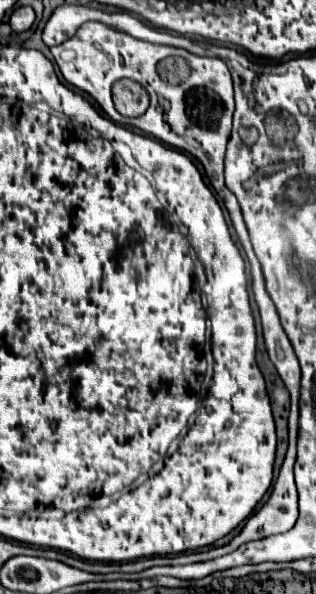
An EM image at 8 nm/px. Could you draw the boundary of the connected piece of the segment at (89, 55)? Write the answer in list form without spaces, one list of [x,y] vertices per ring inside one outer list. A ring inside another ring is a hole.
[[[86,22],[78,28],[78,32],[62,42],[60,46],[50,48],[64,80],[86,94],[90,94],[100,108],[106,112],[106,116],[122,126],[134,126],[156,140],[182,150],[186,154],[192,154],[206,172],[206,178],[210,180],[212,188],[218,192],[218,196],[224,200],[224,206],[230,214],[232,226],[238,234],[238,240],[246,252],[246,258],[250,262],[250,274],[252,274],[252,292],[254,300],[260,310],[260,320],[262,320],[262,334],[266,342],[268,356],[272,364],[278,370],[278,376],[282,378],[284,386],[290,392],[290,416],[288,416],[288,452],[284,458],[284,464],[280,468],[280,474],[272,486],[270,500],[244,524],[240,534],[226,546],[222,548],[210,548],[202,552],[190,552],[190,554],[176,554],[176,556],[154,556],[154,558],[142,558],[136,562],[120,562],[114,564],[114,572],[140,572],[150,566],[158,564],[192,564],[192,562],[202,562],[202,560],[212,560],[216,556],[224,556],[238,546],[250,542],[250,540],[260,540],[260,528],[264,528],[264,520],[282,520],[282,518],[298,518],[298,494],[296,494],[296,484],[294,484],[294,460],[296,460],[296,434],[298,434],[298,400],[300,400],[300,366],[296,360],[296,354],[290,346],[288,336],[282,330],[280,318],[276,314],[276,308],[272,306],[272,300],[264,288],[264,278],[260,270],[260,262],[252,250],[250,236],[238,206],[236,196],[226,188],[224,184],[224,152],[226,152],[226,142],[230,138],[230,128],[232,128],[232,112],[234,112],[234,94],[232,94],[232,78],[228,66],[220,58],[208,58],[208,56],[196,56],[184,48],[172,48],[164,44],[152,44],[146,40],[132,38],[126,32],[114,30],[110,26],[104,26],[102,22]],[[120,78],[132,78],[138,84],[142,84],[148,94],[150,94],[150,108],[138,116],[138,118],[126,118],[116,112],[114,102],[112,102],[112,84]]]

